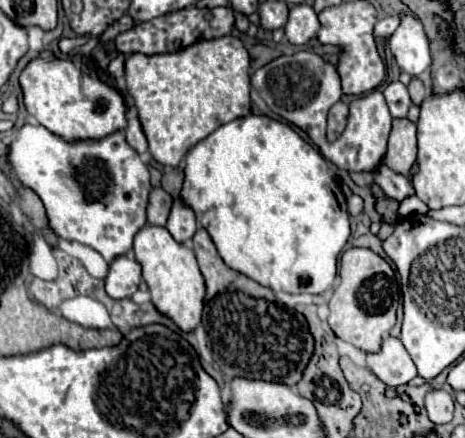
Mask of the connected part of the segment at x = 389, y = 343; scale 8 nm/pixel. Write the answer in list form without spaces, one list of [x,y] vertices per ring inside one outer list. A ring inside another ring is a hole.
[[[392,335],[384,337],[378,353],[366,353],[366,363],[370,371],[390,387],[404,385],[418,375],[402,341]]]

